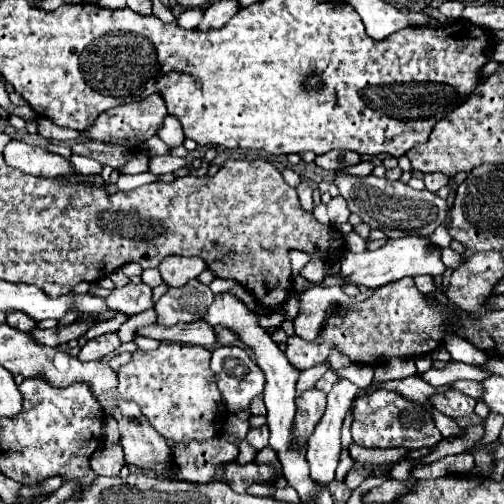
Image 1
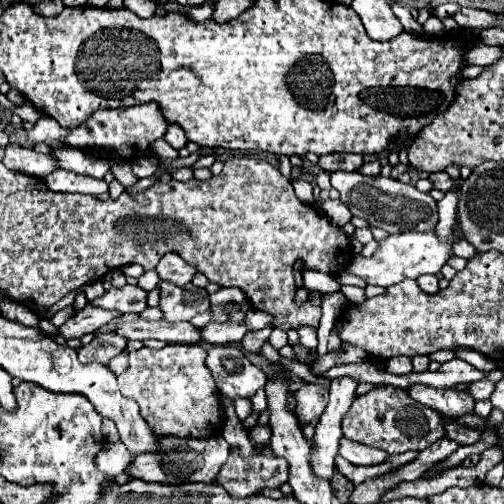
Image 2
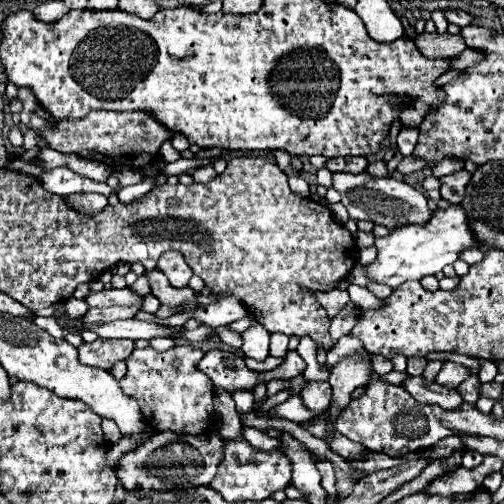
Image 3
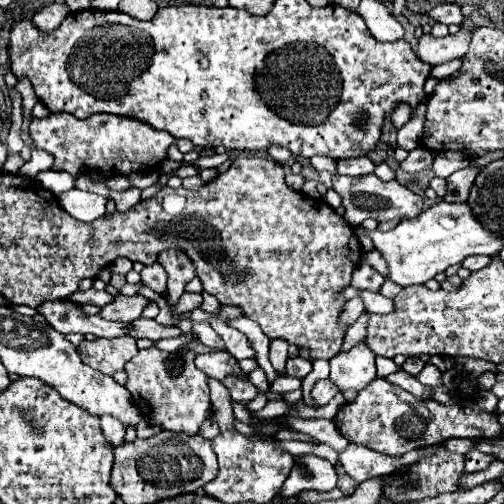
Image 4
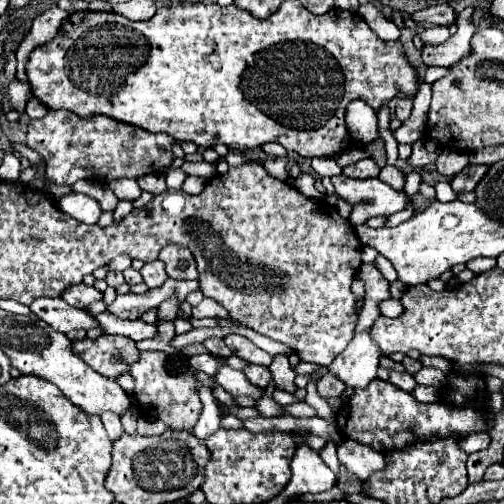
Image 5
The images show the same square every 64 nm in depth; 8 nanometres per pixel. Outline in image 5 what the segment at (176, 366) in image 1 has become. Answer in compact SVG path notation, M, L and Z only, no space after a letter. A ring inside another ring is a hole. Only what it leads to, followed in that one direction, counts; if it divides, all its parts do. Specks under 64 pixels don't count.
M142 352L140 360L130 366L130 374L136 380L134 402L142 418L162 420L172 430L190 432L194 428L202 412L202 402L196 392L196 378L192 370L182 370L176 374L176 360L166 358L164 352Z

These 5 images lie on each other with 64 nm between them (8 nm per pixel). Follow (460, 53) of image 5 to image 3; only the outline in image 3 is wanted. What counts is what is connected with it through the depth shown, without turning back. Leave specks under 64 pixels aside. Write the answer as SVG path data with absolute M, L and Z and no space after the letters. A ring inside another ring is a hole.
M422 32L416 40L416 48L422 52L422 56L430 60L442 60L442 58L456 58L460 52L466 50L464 38L461 35L448 35Z

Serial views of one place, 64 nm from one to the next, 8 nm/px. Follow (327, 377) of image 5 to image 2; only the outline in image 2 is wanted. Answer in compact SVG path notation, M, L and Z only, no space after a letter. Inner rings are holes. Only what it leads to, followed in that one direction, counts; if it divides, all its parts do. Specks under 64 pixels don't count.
M304 384L296 394L296 412L300 422L312 422L314 418L322 416L326 402L328 402L328 386L320 384Z

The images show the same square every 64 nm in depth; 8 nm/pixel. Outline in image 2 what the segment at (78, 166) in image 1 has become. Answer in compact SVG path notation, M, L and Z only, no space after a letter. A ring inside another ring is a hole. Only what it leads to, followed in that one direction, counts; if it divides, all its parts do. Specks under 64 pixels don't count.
M54 148L52 158L56 158L60 168L72 170L76 174L84 174L84 176L92 176L92 178L104 178L104 174L110 170L110 164L106 160L100 158L92 158L86 156L82 150L74 150L74 148Z

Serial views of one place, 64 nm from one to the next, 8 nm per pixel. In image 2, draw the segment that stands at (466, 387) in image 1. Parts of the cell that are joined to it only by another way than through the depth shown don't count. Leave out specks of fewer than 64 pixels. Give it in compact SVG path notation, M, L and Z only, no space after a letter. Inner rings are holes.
M478 380L478 382L472 382L468 390L474 396L474 400L488 400L488 396L492 396L492 392L494 392L494 382Z

